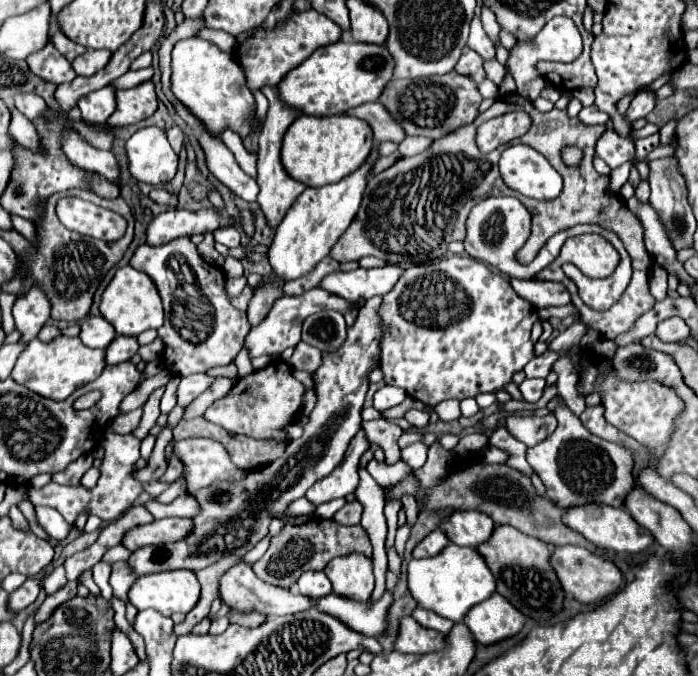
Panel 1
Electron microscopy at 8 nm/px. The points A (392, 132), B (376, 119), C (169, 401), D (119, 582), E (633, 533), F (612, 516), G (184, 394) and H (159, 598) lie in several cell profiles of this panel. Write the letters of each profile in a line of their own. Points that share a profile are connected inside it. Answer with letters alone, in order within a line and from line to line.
A B
C
D
E F
G
H

